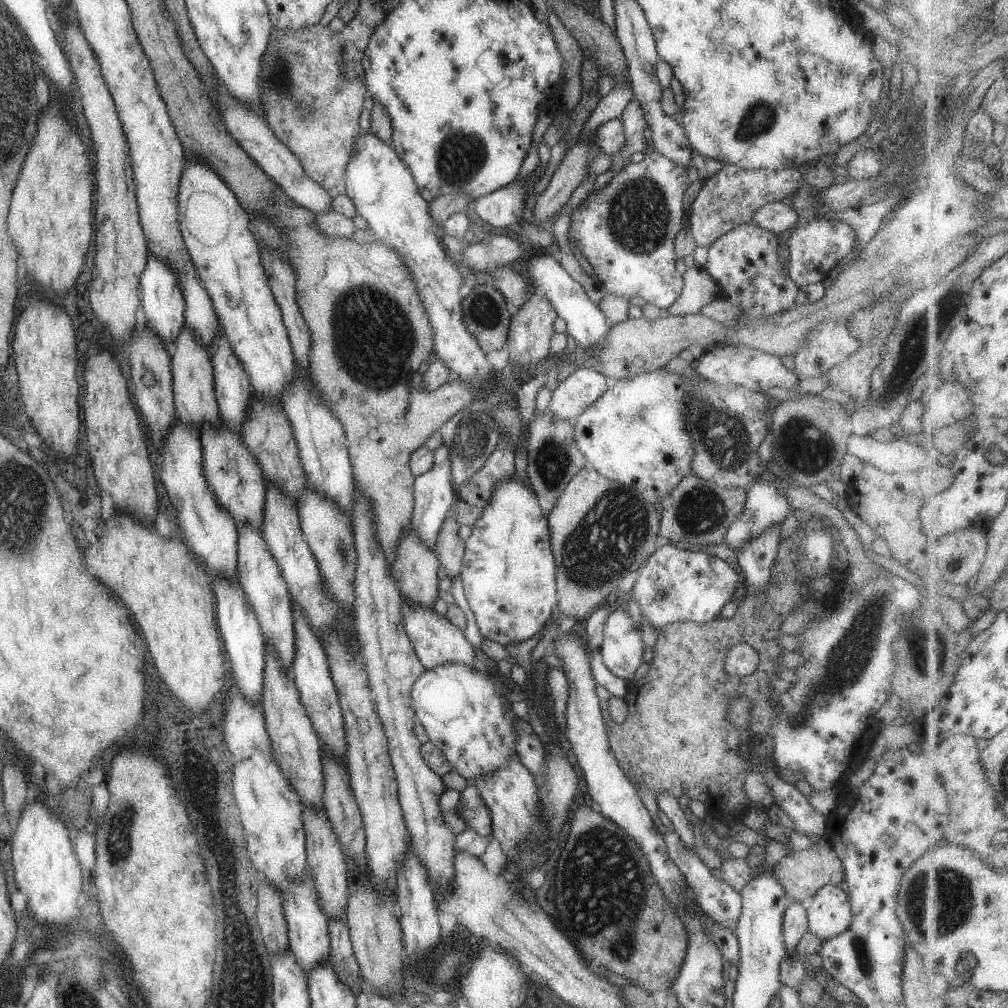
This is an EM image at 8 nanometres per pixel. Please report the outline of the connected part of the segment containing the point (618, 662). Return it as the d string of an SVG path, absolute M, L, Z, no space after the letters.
M614 608L604 623L600 652L604 666L622 680L631 681L643 663L646 645L640 628L623 608Z

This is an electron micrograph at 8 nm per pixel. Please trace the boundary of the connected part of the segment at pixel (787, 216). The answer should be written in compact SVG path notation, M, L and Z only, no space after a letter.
M778 201L761 206L754 214L752 223L778 235L797 226L799 217L800 212L794 206Z

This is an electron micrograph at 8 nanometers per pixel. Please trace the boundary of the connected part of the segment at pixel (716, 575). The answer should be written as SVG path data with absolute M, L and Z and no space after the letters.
M671 545L657 548L647 557L645 564L638 570L640 576L633 586L632 599L640 606L641 614L650 626L657 630L674 622L698 622L704 624L720 616L720 610L732 598L740 576L726 561L704 551L687 551Z

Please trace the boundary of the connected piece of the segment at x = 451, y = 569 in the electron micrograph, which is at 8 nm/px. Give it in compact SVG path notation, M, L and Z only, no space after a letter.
M452 511L440 528L435 546L440 566L446 570L448 578L452 581L458 578L461 572L465 552L465 541L458 536L459 528L456 513Z

